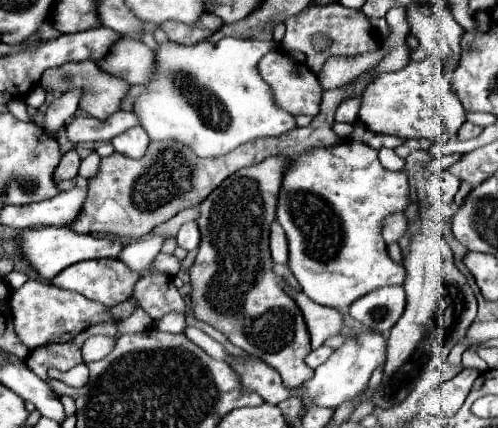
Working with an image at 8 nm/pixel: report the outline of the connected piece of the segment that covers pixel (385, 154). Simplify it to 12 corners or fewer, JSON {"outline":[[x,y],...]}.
{"outline":[[380,150],[380,164],[402,170],[404,160],[394,150]]}

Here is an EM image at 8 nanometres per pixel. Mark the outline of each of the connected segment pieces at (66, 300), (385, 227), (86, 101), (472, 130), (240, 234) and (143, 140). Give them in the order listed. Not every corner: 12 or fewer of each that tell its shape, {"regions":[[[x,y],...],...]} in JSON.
{"regions":[[[28,280],[8,306],[30,350],[94,324],[94,302]],[[403,213],[387,216],[382,225],[386,244],[398,242],[407,230]],[[94,62],[48,68],[46,92],[82,90],[80,108],[104,120],[120,110],[128,82]],[[464,122],[454,140],[470,140],[482,132],[480,126]],[[270,156],[202,204],[196,320],[300,388],[310,336],[272,272],[286,168]],[[134,126],[112,138],[116,152],[140,158],[148,148],[148,134]]]}

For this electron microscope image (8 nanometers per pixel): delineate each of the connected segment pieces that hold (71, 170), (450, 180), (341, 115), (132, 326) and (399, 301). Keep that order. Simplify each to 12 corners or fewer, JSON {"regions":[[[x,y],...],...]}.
{"regions":[[[66,152],[54,170],[54,182],[76,178],[80,158]],[[442,172],[442,196],[452,202],[460,178]],[[360,96],[340,104],[338,122],[356,122]],[[136,308],[126,320],[118,320],[118,334],[142,332],[152,318]],[[386,286],[358,298],[350,316],[384,334],[406,306],[404,288]]]}

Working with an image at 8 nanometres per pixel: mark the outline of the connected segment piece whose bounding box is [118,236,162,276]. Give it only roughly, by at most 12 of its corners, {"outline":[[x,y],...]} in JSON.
{"outline":[[160,236],[136,240],[118,260],[142,276],[162,248]]}

